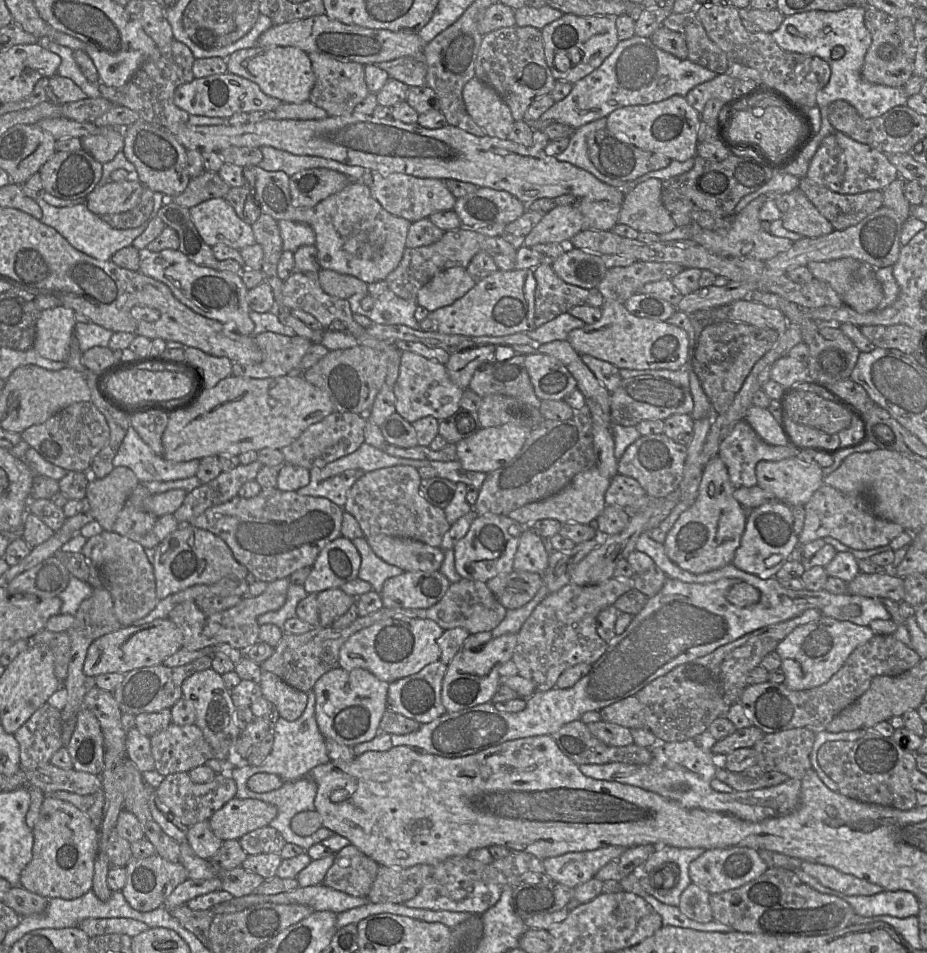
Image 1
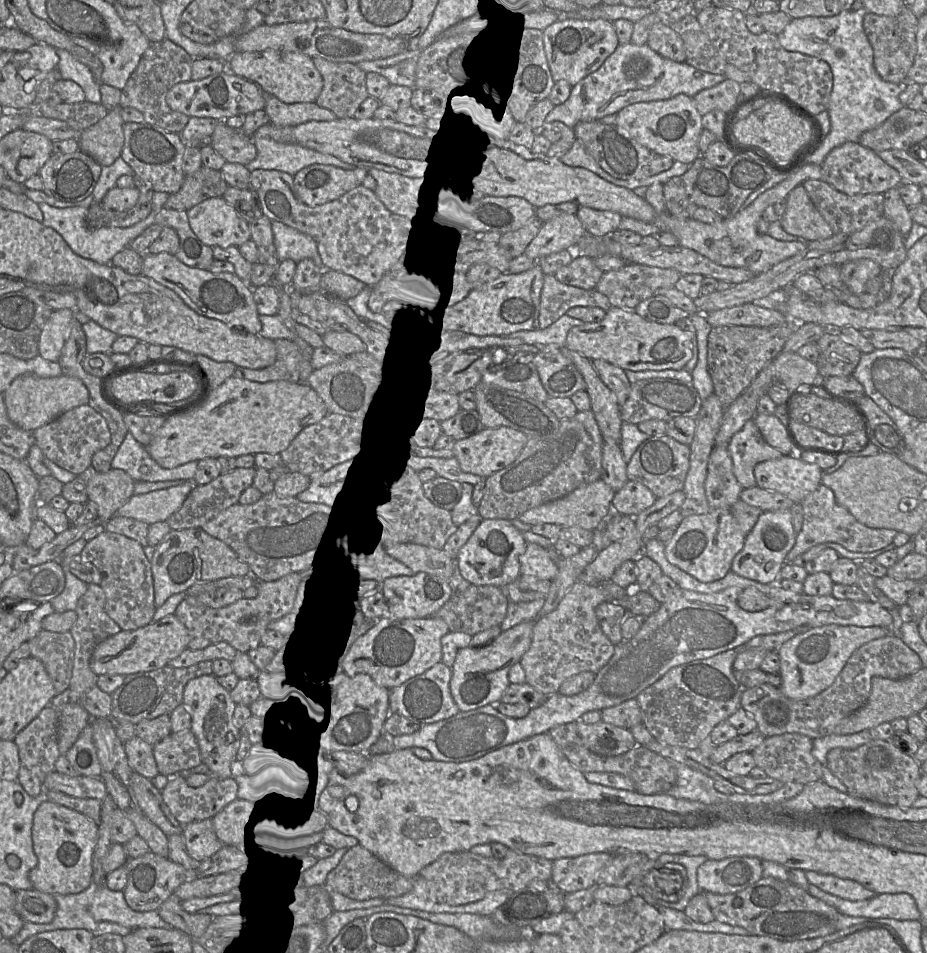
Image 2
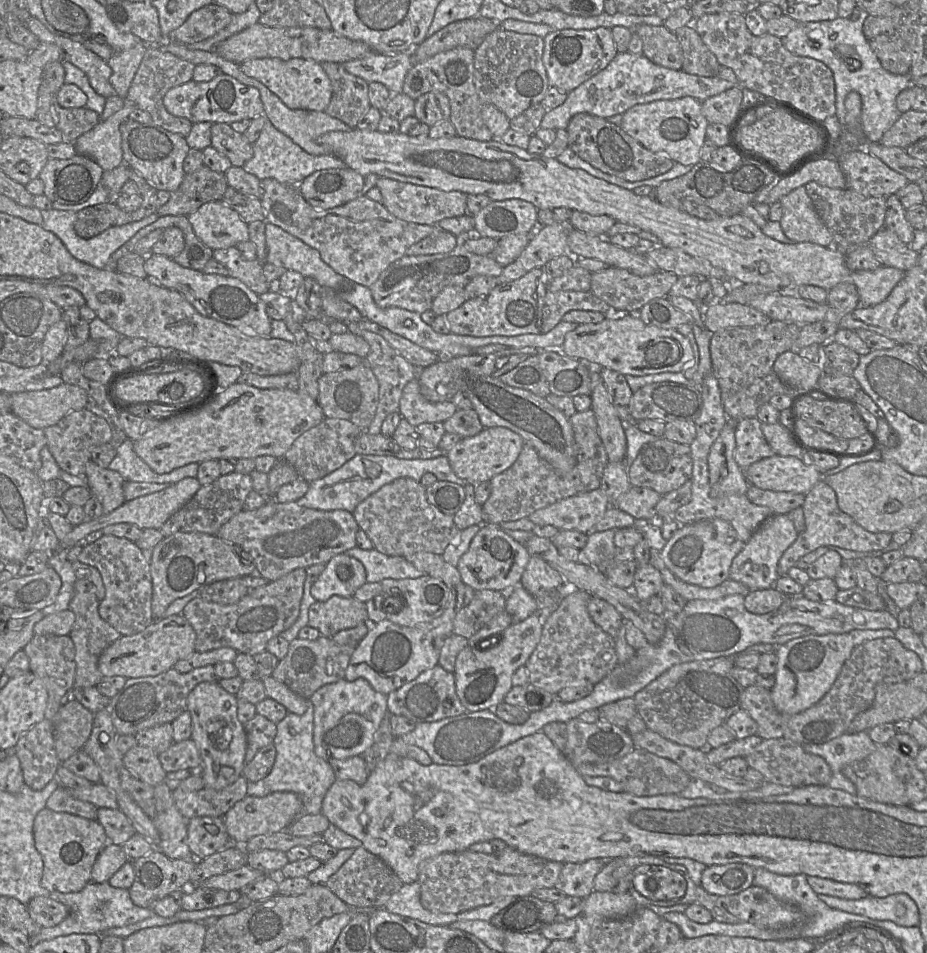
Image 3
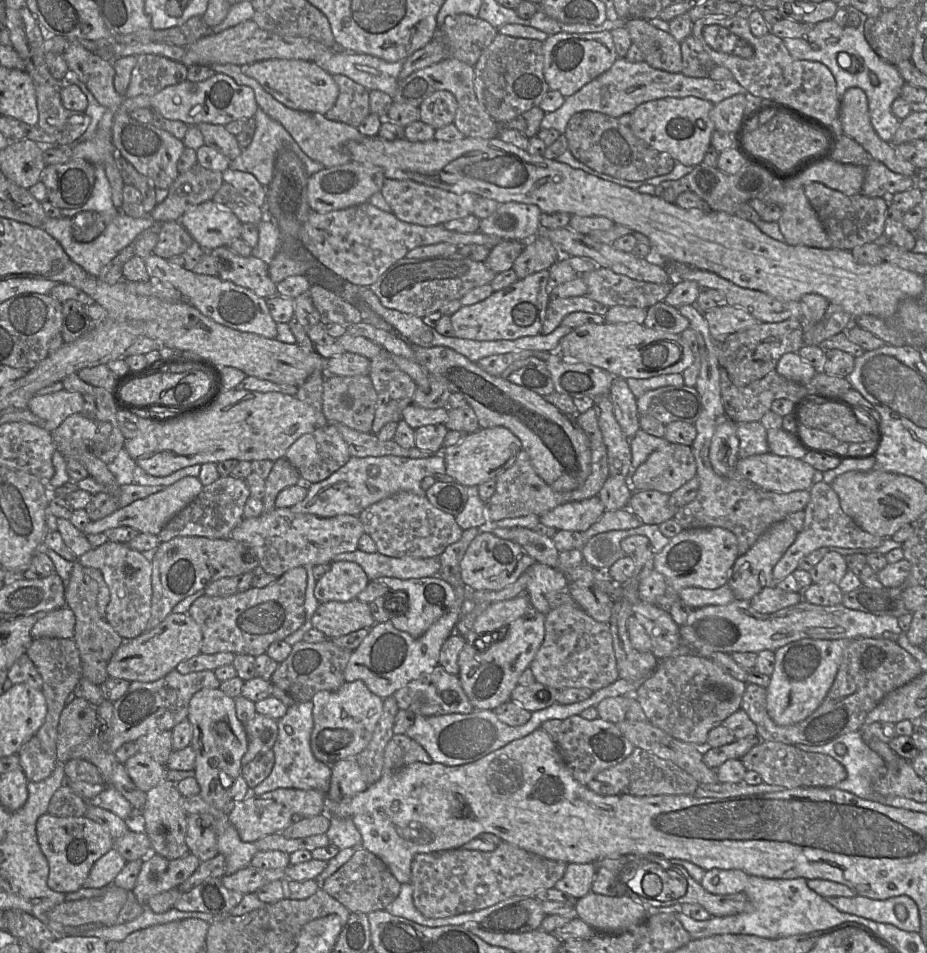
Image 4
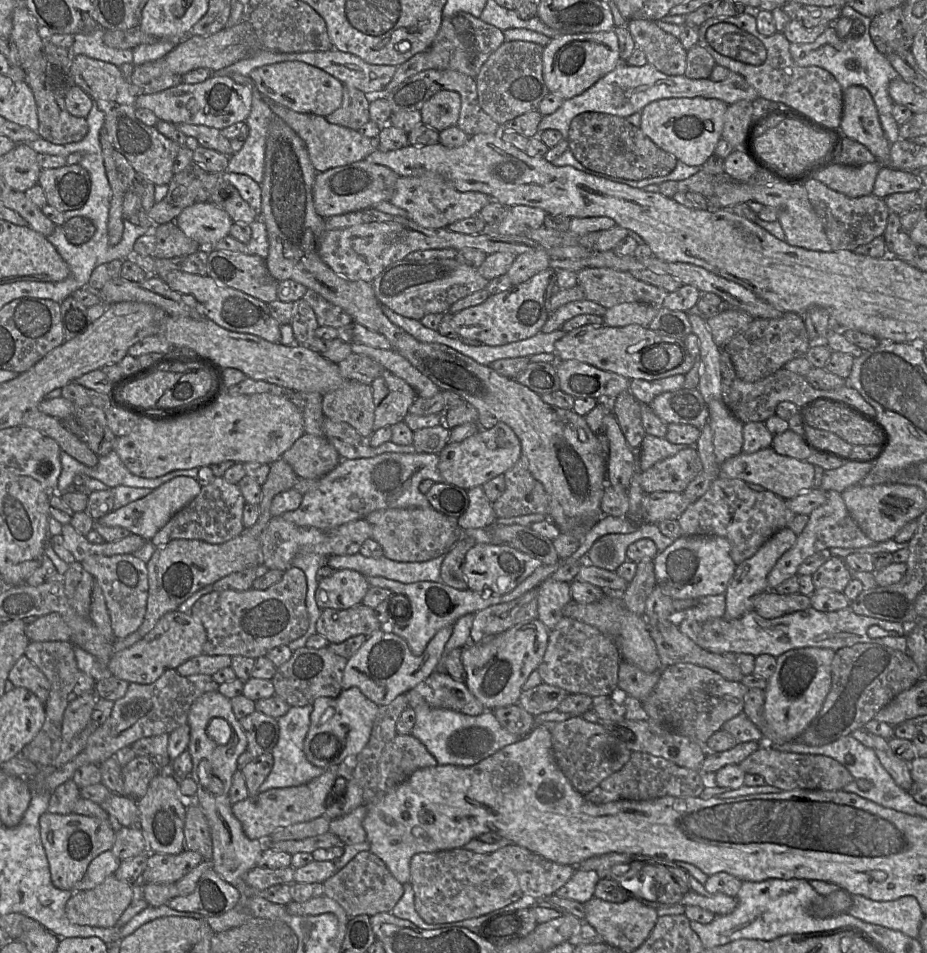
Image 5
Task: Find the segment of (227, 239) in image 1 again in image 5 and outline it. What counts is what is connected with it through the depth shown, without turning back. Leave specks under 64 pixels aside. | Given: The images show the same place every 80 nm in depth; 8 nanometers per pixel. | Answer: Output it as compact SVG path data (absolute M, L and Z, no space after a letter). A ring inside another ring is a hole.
M208 201L183 209L174 222L203 248L211 248L229 235L234 223L227 212Z

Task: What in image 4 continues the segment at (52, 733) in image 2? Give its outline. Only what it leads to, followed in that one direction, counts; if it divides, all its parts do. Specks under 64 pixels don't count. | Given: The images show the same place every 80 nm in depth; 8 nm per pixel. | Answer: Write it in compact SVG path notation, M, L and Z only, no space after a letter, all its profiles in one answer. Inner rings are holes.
M36 735L22 744L17 755L20 768L23 770L26 779L32 782L40 782L49 777L57 763L56 756L49 756L42 750Z

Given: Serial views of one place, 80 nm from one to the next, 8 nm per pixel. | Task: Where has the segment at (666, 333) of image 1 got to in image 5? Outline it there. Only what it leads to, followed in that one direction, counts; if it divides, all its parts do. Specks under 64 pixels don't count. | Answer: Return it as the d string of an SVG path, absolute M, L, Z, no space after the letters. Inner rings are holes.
M588 324L578 327L555 342L554 353L558 360L577 360L630 380L652 381L677 374L685 375L693 366L693 358L684 340L656 333L636 324L624 327Z

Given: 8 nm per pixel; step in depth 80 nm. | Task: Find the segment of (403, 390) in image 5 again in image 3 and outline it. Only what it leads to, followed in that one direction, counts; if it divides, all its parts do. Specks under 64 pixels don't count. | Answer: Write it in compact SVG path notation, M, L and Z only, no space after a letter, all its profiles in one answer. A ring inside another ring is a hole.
M340 322L347 326L349 332L362 337L370 346L370 351L367 354L365 361L368 363L379 383L379 396L376 414L366 432L372 435L380 434L382 423L385 418L389 414L399 411L402 391L409 381L417 377L419 369L400 355L382 336L360 328L356 322Z

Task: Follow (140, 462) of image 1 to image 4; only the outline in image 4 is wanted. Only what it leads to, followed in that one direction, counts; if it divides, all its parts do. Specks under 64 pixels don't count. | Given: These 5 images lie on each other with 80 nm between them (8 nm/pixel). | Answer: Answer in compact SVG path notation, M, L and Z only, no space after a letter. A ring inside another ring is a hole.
M123 447L115 459L107 464L107 467L115 476L116 481L120 486L125 484L135 484L142 486L162 485L167 487L183 477L198 477L201 465L195 464L177 470L168 476L156 477L148 474L142 468L140 468Z

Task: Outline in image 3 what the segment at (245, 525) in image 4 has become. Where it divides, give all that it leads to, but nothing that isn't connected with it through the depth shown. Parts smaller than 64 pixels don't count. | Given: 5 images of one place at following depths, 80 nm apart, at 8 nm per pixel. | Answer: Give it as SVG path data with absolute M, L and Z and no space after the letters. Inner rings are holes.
M270 498L258 509L234 515L216 536L246 552L260 576L272 582L297 568L326 564L333 556L357 546L358 530L353 513L347 510L312 509L295 501L279 503Z

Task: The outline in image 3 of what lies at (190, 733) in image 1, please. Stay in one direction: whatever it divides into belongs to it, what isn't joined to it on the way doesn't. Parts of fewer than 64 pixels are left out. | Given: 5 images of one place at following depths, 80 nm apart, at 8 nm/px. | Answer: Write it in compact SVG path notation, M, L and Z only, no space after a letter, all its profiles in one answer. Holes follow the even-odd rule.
M191 738L181 742L173 742L158 757L163 769L167 773L194 769L201 765L199 750Z

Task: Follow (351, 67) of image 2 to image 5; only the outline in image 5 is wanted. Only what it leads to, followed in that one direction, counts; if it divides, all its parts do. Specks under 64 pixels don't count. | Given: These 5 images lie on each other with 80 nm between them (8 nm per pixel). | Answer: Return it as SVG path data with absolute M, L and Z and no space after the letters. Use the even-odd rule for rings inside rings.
M344 85L341 106L325 118L329 123L359 130L370 120L369 105L370 95Z

